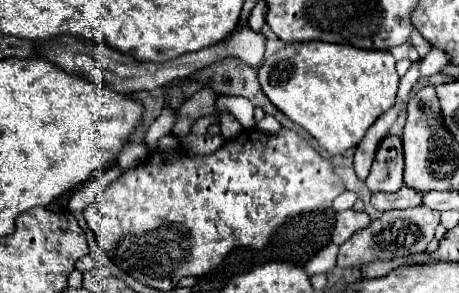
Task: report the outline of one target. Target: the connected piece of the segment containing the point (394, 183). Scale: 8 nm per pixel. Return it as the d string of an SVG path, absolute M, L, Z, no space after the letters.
M388 134L378 150L372 164L372 170L366 178L366 186L372 192L398 192L404 174L404 152L398 136Z

